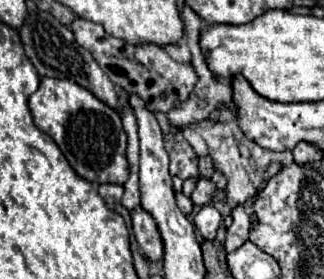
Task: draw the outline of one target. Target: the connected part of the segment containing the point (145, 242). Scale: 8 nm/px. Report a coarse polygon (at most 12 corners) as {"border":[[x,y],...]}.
{"border":[[141,208],[133,212],[133,234],[139,252],[161,262],[161,234]]}

